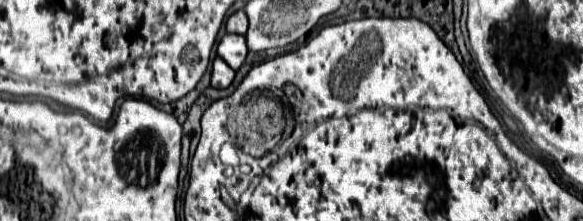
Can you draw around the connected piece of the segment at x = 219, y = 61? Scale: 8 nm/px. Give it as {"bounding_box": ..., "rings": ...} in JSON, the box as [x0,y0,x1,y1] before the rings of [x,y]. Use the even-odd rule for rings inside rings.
{"bounding_box":[212,57,234,89],"rings":[[[222,57],[214,59],[212,65],[212,87],[216,89],[226,89],[234,81],[234,71],[228,67],[228,63]]]}

